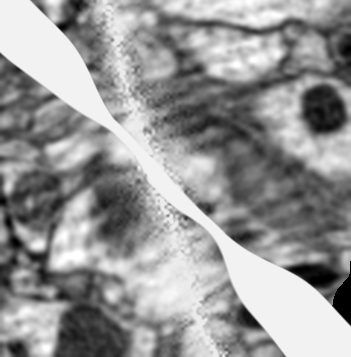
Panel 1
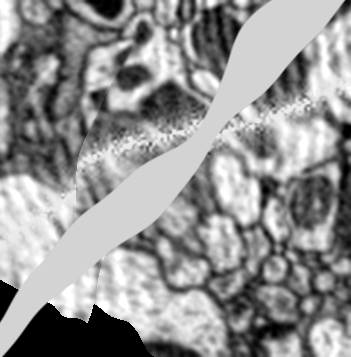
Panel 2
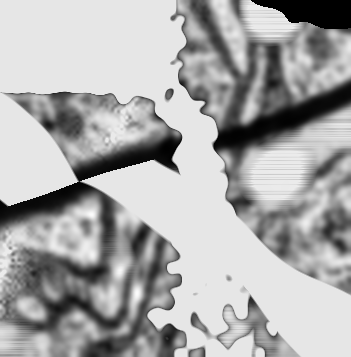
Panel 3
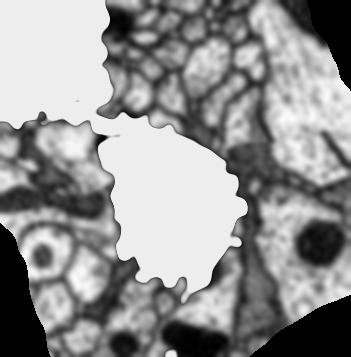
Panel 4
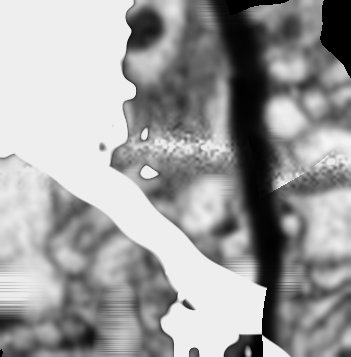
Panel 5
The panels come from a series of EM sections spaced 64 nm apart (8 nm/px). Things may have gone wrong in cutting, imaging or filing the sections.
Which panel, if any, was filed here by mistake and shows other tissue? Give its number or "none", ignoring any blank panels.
3

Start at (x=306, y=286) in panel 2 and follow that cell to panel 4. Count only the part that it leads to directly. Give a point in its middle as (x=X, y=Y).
(x=169, y=21)

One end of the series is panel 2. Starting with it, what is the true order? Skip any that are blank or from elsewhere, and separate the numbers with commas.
2, 5, 1, 4

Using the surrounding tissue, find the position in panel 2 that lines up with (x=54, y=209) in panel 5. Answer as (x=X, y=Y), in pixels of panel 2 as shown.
(x=137, y=254)

